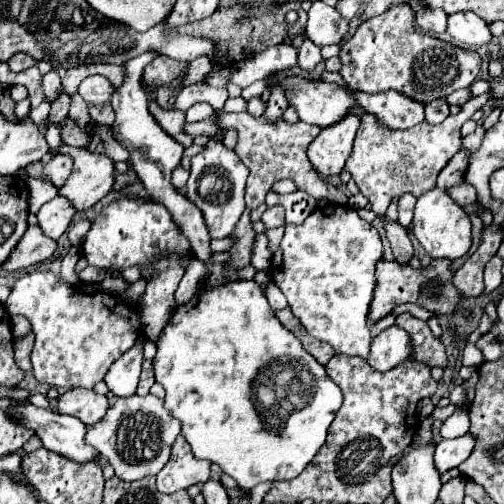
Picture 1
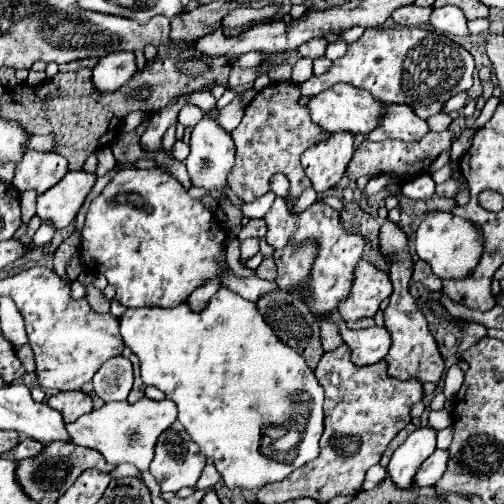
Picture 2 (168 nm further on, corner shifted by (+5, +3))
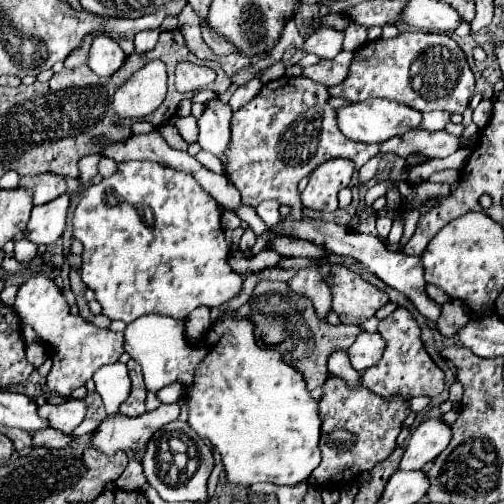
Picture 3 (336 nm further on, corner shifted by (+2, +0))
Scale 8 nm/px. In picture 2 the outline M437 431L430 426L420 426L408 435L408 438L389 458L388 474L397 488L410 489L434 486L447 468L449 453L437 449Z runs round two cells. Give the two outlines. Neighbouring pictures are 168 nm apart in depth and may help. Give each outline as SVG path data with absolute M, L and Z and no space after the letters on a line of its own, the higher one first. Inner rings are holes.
M420 426L389 458L388 474L397 488L413 488L412 480L416 470L437 449L437 431L430 426Z
M436 449L426 461L423 461L419 470L416 470L415 477L412 480L413 488L434 486L444 474L448 458L447 450Z

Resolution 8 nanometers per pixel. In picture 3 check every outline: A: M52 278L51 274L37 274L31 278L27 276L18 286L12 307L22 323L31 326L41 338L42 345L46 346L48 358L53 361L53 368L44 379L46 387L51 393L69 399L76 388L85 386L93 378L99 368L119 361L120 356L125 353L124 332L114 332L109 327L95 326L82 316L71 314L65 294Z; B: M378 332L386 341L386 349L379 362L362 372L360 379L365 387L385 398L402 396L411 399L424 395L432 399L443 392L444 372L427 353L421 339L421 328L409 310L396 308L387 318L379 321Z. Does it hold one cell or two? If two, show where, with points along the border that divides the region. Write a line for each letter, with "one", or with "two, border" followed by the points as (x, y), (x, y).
A: one
B: one

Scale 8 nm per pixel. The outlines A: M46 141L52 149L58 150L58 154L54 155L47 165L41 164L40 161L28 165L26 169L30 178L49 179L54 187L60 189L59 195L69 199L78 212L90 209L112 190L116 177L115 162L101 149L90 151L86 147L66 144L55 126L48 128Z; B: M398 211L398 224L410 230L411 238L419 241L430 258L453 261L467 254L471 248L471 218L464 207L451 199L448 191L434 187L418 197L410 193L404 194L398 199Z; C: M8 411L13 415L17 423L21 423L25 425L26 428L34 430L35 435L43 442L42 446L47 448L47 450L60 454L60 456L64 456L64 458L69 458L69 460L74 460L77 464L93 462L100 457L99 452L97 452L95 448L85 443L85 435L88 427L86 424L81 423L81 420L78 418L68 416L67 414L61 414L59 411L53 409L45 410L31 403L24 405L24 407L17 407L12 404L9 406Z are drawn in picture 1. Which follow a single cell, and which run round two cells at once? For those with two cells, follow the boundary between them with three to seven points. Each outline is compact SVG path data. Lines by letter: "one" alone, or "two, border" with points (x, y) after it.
A: two, border (58, 154), (68, 155), (73, 162), (70, 174), (59, 188)
B: two, border (418, 197), (413, 208), (410, 230)
C: one

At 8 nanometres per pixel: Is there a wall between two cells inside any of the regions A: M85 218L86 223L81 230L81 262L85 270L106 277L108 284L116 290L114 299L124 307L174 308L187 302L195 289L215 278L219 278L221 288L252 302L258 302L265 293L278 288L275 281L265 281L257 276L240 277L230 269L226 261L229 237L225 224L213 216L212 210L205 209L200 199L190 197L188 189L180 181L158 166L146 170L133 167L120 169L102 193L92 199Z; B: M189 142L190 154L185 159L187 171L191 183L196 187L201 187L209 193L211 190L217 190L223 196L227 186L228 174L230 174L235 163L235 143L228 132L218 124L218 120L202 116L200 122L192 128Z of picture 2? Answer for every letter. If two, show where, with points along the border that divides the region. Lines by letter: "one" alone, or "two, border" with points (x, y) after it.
A: one
B: one

